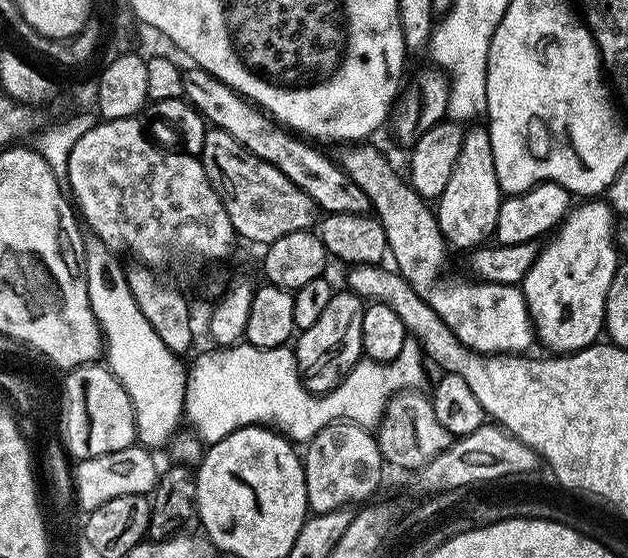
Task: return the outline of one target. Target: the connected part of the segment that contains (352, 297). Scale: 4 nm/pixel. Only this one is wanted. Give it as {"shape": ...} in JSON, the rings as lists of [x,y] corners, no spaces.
{"shape":[[[348,290],[334,291],[333,297],[327,302],[327,306],[323,306],[319,318],[315,318],[315,322],[311,322],[311,326],[300,329],[295,340],[297,349],[293,352],[294,358],[297,359],[295,371],[300,383],[304,384],[310,393],[324,394],[333,391],[341,383],[342,378],[357,365],[358,360],[362,359],[361,339],[363,338],[365,305],[366,301],[362,297],[356,296],[354,292]]]}

